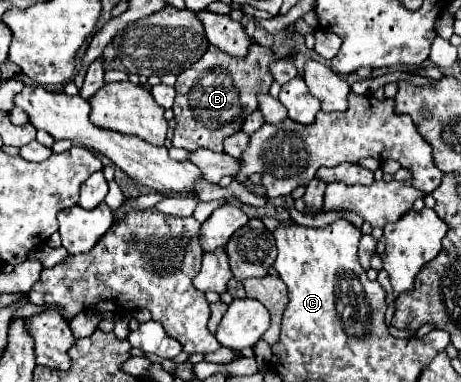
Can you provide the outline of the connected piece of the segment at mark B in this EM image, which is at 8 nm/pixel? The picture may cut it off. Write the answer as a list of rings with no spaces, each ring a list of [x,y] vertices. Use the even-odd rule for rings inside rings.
[[[253,44],[249,56],[243,60],[233,58],[223,50],[217,50],[215,46],[209,46],[199,62],[177,76],[177,96],[173,104],[177,126],[173,146],[185,148],[189,152],[199,148],[223,152],[223,140],[231,134],[237,134],[245,118],[259,108],[257,94],[269,92],[269,86],[273,82],[269,74],[271,62],[275,62],[273,52],[259,44]]]

